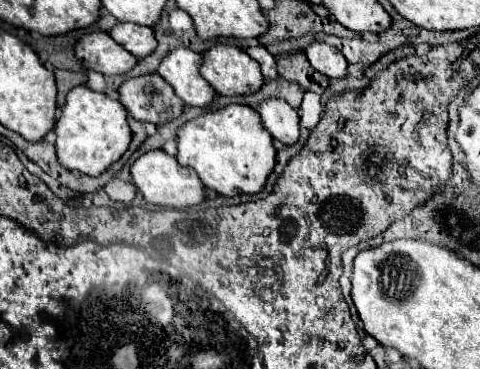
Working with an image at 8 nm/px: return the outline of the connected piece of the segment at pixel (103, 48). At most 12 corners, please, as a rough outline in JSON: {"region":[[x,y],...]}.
{"region":[[105,32],[83,36],[75,54],[87,70],[127,74],[137,58]]}

